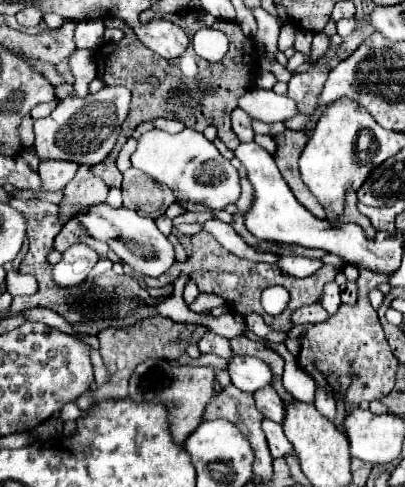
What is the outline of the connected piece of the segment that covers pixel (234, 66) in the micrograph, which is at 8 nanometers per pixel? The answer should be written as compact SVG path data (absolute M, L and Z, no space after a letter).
M105 18L105 26L119 28L125 36L119 42L103 44L103 46L95 48L93 58L97 62L97 78L103 80L105 84L127 86L131 90L133 98L131 98L131 114L127 116L127 122L125 122L125 132L121 132L121 136L117 138L117 144L111 150L111 154L101 164L93 166L91 172L95 176L103 178L103 182L109 188L119 188L119 170L115 166L115 158L117 158L121 146L131 138L133 130L139 124L143 124L147 120L155 120L155 118L179 120L187 128L193 128L197 132L203 132L207 126L215 124L219 128L219 136L225 142L225 146L229 150L237 148L239 138L231 130L231 112L233 112L233 108L237 108L239 96L243 96L255 84L255 76L249 76L249 68L259 58L255 40L247 38L237 22L223 20L221 32L225 32L229 36L231 50L225 54L221 64L211 64L211 62L199 58L191 46L187 48L187 52L183 56L179 56L175 60L163 60L163 58L155 56L147 46L143 46L139 42L139 38L135 36L135 32L121 18Z

